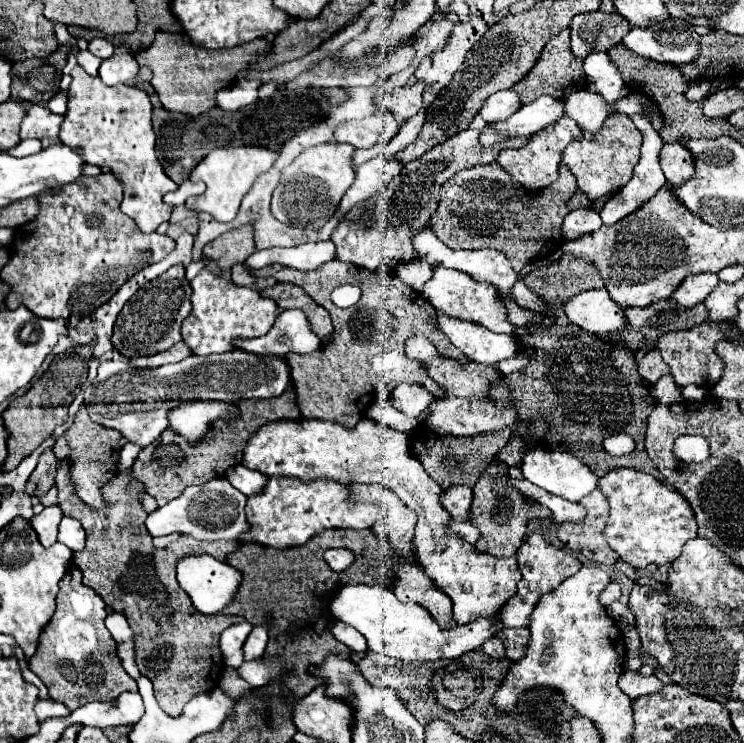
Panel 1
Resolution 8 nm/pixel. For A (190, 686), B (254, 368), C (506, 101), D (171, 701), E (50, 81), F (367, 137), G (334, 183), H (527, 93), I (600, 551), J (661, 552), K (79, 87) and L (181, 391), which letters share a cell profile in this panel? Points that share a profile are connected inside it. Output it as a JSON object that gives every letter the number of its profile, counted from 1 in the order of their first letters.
{"A":1,"B":2,"C":3,"D":1,"E":4,"F":5,"G":6,"H":7,"I":8,"J":9,"K":10,"L":2}

